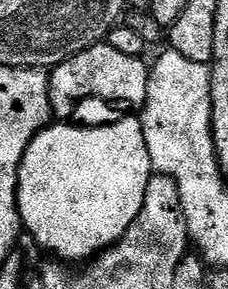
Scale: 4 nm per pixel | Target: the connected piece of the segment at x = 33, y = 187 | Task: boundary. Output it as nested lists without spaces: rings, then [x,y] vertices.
[[[136,116],[125,117],[114,125],[97,125],[94,129],[80,129],[74,123],[53,123],[38,133],[35,140],[27,147],[27,151],[21,160],[19,175],[17,176],[17,204],[21,210],[21,223],[26,234],[30,233],[43,248],[54,258],[65,263],[73,261],[88,262],[97,256],[98,253],[106,250],[111,245],[117,244],[121,237],[135,223],[139,211],[145,202],[149,178],[154,176],[155,170],[151,163],[151,155],[147,151],[147,139],[143,135],[143,127]]]

